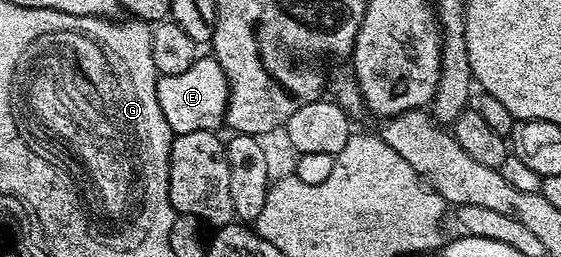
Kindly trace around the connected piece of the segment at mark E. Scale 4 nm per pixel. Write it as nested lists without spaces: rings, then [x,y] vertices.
[[[199,56],[180,76],[161,75],[156,84],[156,100],[160,100],[160,112],[168,120],[171,135],[217,131],[226,120],[226,105],[230,103],[230,85],[224,76],[224,68],[212,56]]]

